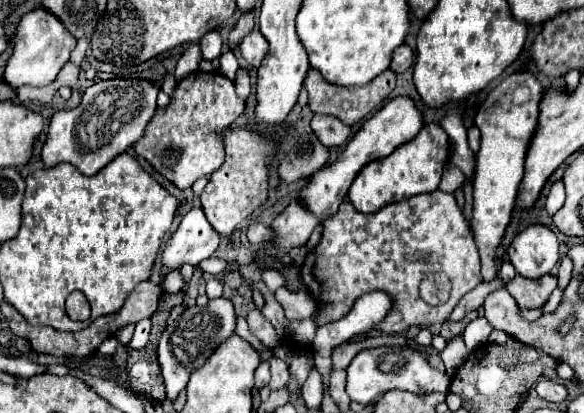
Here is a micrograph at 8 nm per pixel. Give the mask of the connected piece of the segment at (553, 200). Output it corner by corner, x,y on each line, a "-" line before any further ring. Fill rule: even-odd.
558,181
558,183
554,183
554,187
550,189
550,195
548,195
548,199
546,199
546,211
548,211
550,215
554,215
562,205
564,205
564,183

